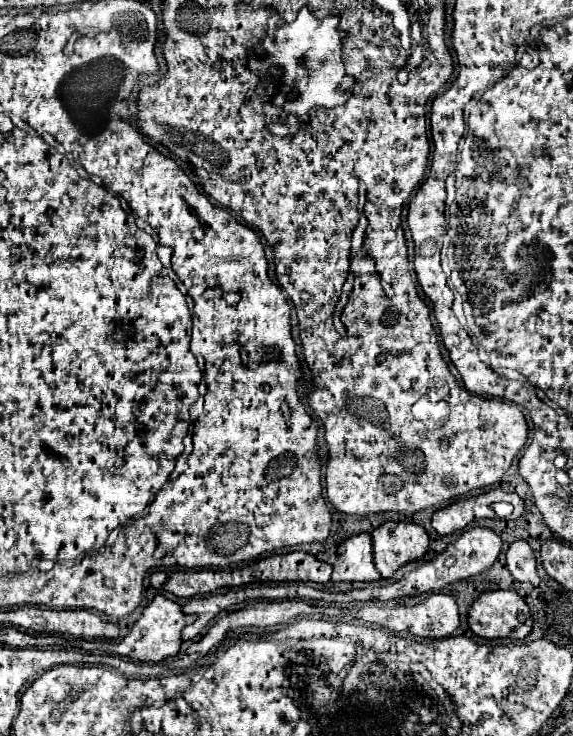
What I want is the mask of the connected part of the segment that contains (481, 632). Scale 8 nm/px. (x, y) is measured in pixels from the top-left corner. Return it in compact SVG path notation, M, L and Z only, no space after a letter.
M487 591L471 605L469 627L483 639L525 639L533 631L533 617L517 593Z

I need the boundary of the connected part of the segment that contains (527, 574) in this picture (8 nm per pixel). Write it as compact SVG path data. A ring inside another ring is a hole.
M517 539L507 549L507 569L519 583L531 583L533 587L539 585L539 575L535 569L535 555L527 541Z

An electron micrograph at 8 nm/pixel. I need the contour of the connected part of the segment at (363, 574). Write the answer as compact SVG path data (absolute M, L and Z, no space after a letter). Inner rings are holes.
M359 533L353 535L349 539L345 539L337 549L327 551L327 553L319 553L317 555L319 561L331 563L333 565L333 581L379 581L381 573L377 573L375 565L373 565L373 543L371 543L371 535L369 533Z

